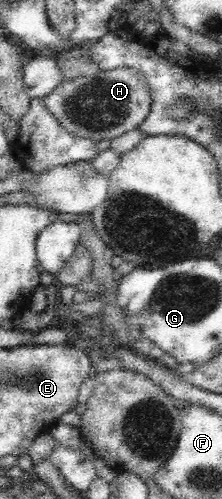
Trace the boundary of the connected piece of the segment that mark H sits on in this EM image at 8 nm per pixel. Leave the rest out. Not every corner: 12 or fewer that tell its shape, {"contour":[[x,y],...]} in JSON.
{"contour":[[119,66],[43,97],[78,137],[135,130],[152,103],[147,77]]}

